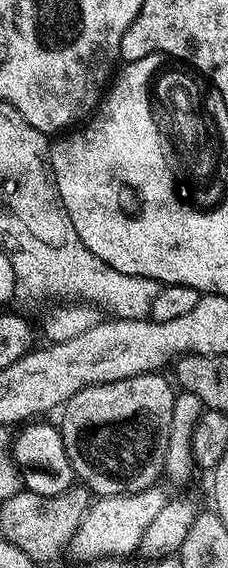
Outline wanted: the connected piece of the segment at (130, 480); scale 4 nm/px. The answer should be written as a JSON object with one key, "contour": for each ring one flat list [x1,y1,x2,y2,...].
{"contour":[[153,372,151,374,139,374,130,376,126,380,114,380,113,382,98,382,95,386,88,386,84,390,78,391,69,402,65,402,62,413,59,415,58,429,62,436,62,444,66,448,66,456,70,456,72,473,83,485,87,486,96,496,107,496,110,494,137,494,139,490,145,490,157,485,164,474,164,461,166,460,166,444,170,436,170,412,174,412,174,400,177,391,173,383,163,378,163,373]]}

